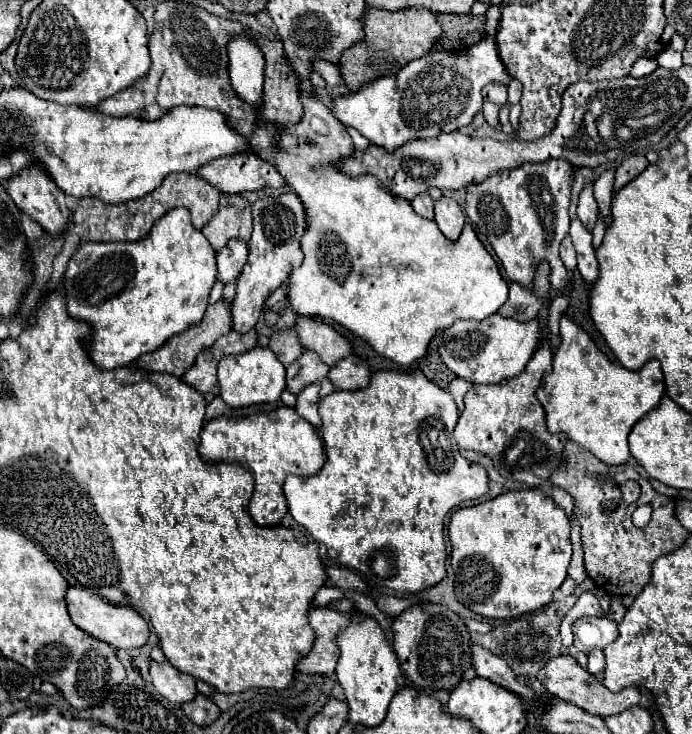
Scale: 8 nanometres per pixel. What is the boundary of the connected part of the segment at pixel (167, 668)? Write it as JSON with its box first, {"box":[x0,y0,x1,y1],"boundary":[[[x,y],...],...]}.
{"box":[150,661,196,705],"boundary":[[[150,661],[150,677],[152,677],[154,689],[172,703],[180,705],[184,701],[190,701],[190,697],[196,695],[194,677],[178,671],[168,661],[164,663]]]}

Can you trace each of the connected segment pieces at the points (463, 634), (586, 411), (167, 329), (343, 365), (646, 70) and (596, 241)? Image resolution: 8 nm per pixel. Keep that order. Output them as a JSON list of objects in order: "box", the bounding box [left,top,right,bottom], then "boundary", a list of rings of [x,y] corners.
[{"box":[392,603,472,689],"boundary":[[[424,603],[412,605],[392,621],[394,641],[392,647],[400,659],[402,671],[420,689],[452,689],[462,679],[464,671],[472,665],[468,643],[470,633],[462,619],[446,605]]]},{"box":[536,317,664,465],"boundary":[[[562,317],[560,321],[560,345],[554,353],[554,365],[552,373],[542,379],[542,385],[536,391],[536,397],[540,399],[544,411],[546,411],[546,425],[552,433],[566,433],[568,439],[574,443],[586,447],[590,453],[594,453],[602,463],[606,465],[622,465],[628,461],[628,433],[632,425],[642,419],[648,411],[656,409],[660,403],[660,397],[664,395],[664,377],[660,369],[658,359],[650,359],[642,369],[630,371],[622,367],[620,363],[610,363],[610,359],[598,351],[594,341],[576,327],[568,317]]]},{"box":[64,207,216,367],"boundary":[[[178,207],[160,217],[140,241],[82,243],[64,273],[68,311],[92,325],[88,351],[96,365],[124,367],[202,321],[216,273],[216,251],[194,229],[190,211]]]},{"box":[328,357,370,389],"boundary":[[[346,357],[328,371],[328,379],[336,389],[358,389],[368,385],[370,371],[360,357]]]},{"box":[630,59,658,77],"boundary":[[[638,59],[638,61],[632,65],[630,75],[632,75],[632,77],[644,77],[644,75],[650,75],[656,67],[658,67],[656,59]]]},{"box":[592,212,606,250],"boundary":[[[599,212],[596,225],[592,230],[592,236],[593,236],[592,245],[594,247],[594,250],[596,250],[600,246],[600,243],[602,243],[605,231],[606,231],[605,223],[601,213]]]}]

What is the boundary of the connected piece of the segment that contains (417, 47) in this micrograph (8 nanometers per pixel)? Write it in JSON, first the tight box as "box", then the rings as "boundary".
{"box":[338,7,442,91],"boundary":[[[410,7],[402,11],[367,8],[362,23],[364,39],[360,43],[354,43],[352,49],[346,49],[338,63],[342,81],[350,91],[358,91],[364,83],[372,79],[396,75],[398,69],[402,69],[408,61],[428,53],[442,35],[436,14],[422,7]]]}

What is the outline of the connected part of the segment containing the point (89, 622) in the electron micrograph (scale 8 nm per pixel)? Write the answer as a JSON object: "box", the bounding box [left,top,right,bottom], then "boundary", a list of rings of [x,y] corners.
{"box":[66,587,150,649],"boundary":[[[68,587],[66,605],[68,605],[72,623],[76,623],[88,635],[112,645],[114,649],[134,649],[134,647],[142,647],[148,641],[148,635],[150,635],[148,625],[142,619],[142,615],[132,607],[110,605],[102,601],[98,595],[92,595],[86,589],[76,589],[76,587]]]}

